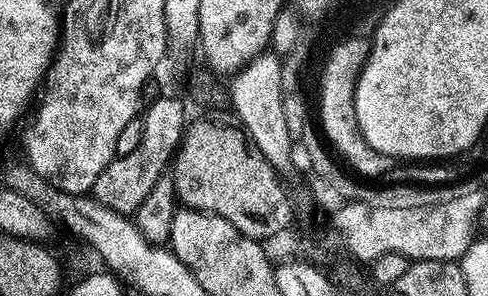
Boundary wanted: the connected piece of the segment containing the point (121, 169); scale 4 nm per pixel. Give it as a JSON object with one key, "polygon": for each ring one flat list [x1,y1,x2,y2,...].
{"polygon":[[176,99,154,100,149,107,147,104,142,118,144,128,138,149,134,149,134,153,117,155,110,165,106,165,106,169,102,169,98,181,94,181,90,192,92,198,107,209,112,209,127,217,135,216,139,207,149,202,155,182,161,174,169,170,174,159,174,152,184,138,186,130,184,107]]}

